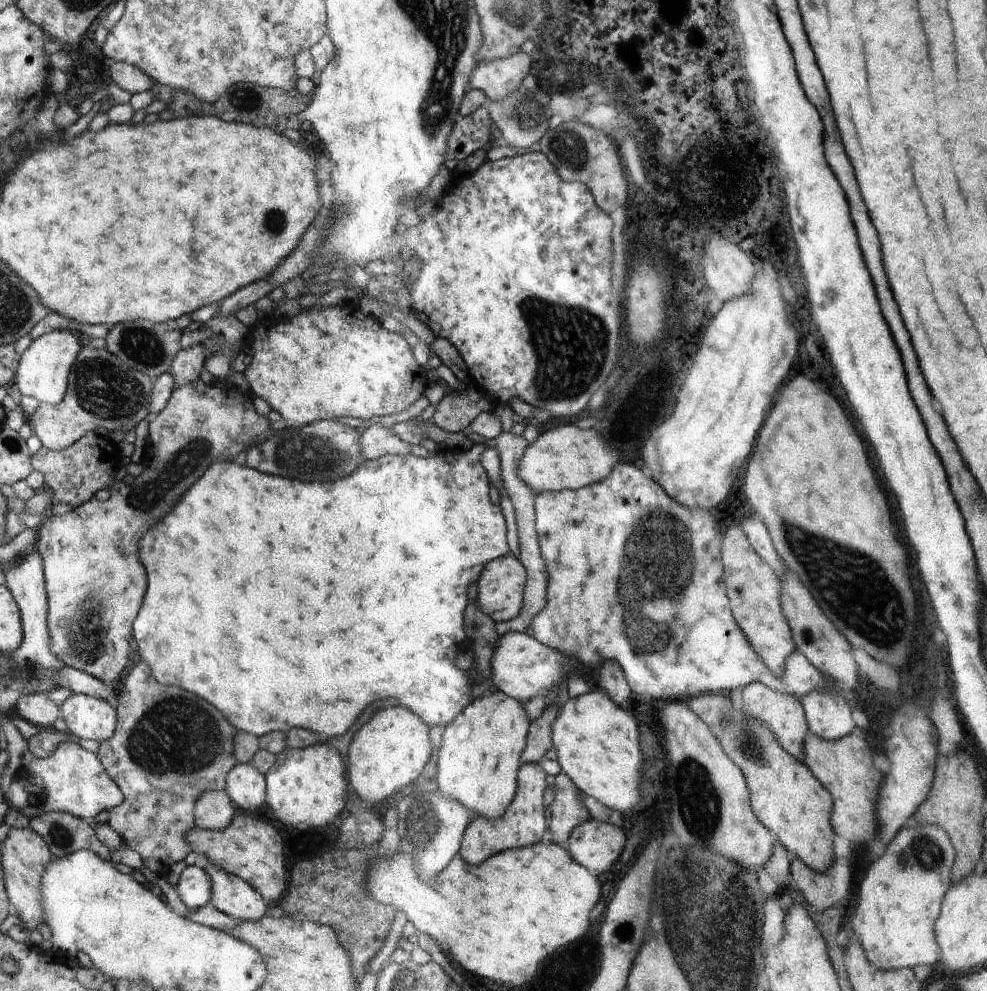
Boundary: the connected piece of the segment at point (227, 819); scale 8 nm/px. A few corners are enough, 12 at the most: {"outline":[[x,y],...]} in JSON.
{"outline":[[208,791],[192,814],[195,828],[223,830],[236,810],[225,791]]}

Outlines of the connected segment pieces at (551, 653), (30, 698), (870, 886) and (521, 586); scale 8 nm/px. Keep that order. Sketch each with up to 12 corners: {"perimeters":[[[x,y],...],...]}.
{"perimeters":[[[525,633],[501,636],[490,680],[524,704],[559,684],[573,657]],[[22,695],[16,707],[36,727],[53,727],[59,707],[47,695]],[[903,828],[857,888],[868,964],[932,966],[955,849]],[[513,555],[486,564],[477,608],[494,623],[516,618],[528,579]]]}

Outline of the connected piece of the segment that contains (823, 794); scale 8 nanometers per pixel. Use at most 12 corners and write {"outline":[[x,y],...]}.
{"outline":[[731,710],[718,743],[757,820],[827,872],[832,796],[760,720]]}

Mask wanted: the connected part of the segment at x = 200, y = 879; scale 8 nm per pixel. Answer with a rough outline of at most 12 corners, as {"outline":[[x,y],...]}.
{"outline":[[186,866],[174,886],[191,911],[208,905],[210,876]]}

